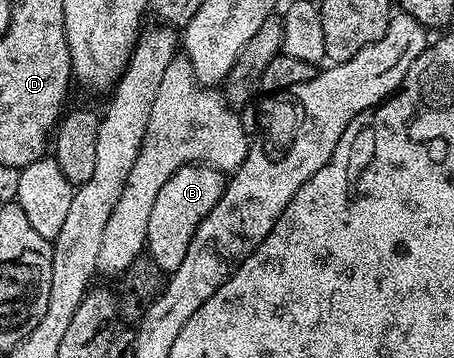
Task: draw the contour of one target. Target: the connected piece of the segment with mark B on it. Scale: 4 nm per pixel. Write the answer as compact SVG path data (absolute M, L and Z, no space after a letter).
M187 164L174 174L170 174L166 186L158 190L158 198L154 198L154 207L150 209L150 226L148 227L147 255L165 272L171 274L182 266L182 258L186 258L186 250L190 250L190 242L198 230L198 226L218 206L224 193L225 173L219 172L210 164Z

